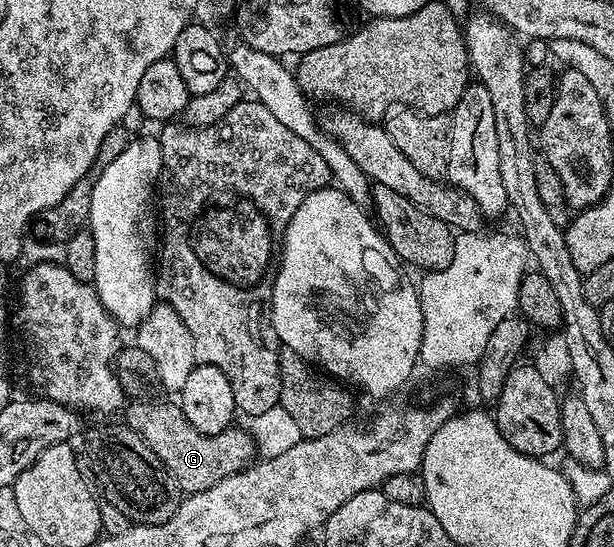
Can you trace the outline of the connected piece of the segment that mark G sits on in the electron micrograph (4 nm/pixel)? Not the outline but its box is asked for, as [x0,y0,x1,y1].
[124,400,259,495]

